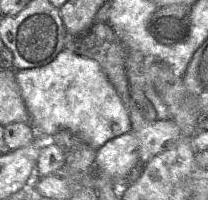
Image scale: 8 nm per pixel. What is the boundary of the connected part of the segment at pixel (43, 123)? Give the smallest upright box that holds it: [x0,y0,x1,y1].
[16,49,132,150]

